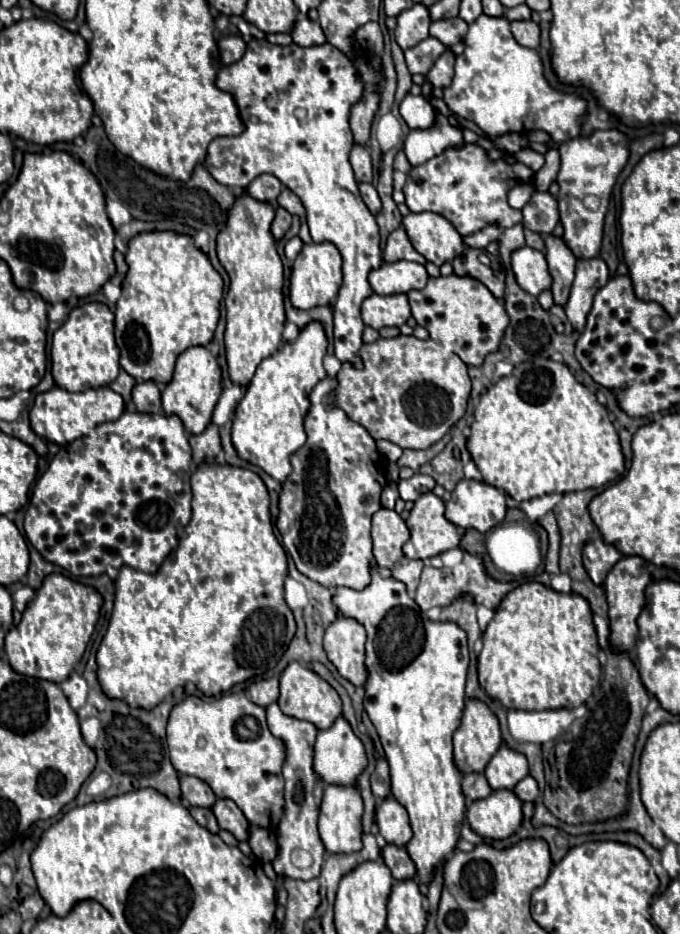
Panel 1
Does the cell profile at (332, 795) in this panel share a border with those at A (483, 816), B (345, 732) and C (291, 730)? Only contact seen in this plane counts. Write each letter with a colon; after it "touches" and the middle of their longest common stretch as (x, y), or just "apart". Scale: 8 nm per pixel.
A: apart
B: touches (340, 783)
C: touches (317, 819)

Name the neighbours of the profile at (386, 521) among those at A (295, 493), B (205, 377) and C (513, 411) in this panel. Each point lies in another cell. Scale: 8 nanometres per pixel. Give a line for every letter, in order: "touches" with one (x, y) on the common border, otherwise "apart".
A: touches (371, 536)
B: apart
C: apart

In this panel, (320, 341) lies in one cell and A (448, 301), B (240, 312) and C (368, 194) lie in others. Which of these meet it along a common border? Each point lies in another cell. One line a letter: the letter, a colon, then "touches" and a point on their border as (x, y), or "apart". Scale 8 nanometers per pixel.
A: apart
B: touches (260, 363)
C: apart

